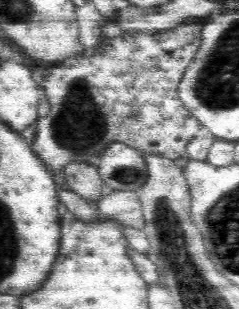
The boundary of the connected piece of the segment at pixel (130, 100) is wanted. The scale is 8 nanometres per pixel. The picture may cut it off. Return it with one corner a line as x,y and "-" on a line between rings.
197,18
195,20
182,21
176,28
155,31
152,34
148,34
143,31
125,31
118,37
113,37
108,40
108,44
104,44
100,50
96,53
89,52
86,56
78,58
74,66
56,66
56,68
48,68
44,70
44,77
39,86
44,90
44,96
50,104
49,113
38,118
35,122
34,127
36,134
30,141
31,150
34,150
37,155
43,160
43,163
49,168
52,174
57,177
58,180
61,179
61,173
70,162
85,162
86,164
95,165
98,160
98,156
101,154
101,150
108,144
112,142
124,142
128,146
135,147
136,150
144,153
151,153
152,151
158,151
158,153
163,153
167,158
175,158
178,160
185,161
186,145
189,140
196,137
196,134
200,132
202,128
201,122
197,121
183,102
179,99
179,84
184,76
186,68
190,67
193,62
193,58
198,52
201,43
201,34
203,31
203,20
204,18

